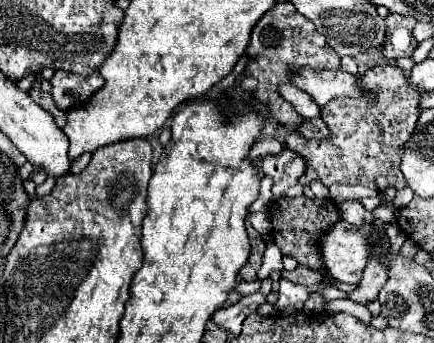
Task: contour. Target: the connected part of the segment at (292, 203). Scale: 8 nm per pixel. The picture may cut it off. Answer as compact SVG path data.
M280 197L272 203L270 207L270 215L272 215L272 225L274 225L274 243L280 247L282 255L290 255L300 263L306 265L310 269L320 269L324 271L324 267L320 265L320 257L316 253L316 241L318 241L318 233L324 233L324 229L328 225L334 225L340 215L336 209L336 203L332 199L308 199L308 197Z

